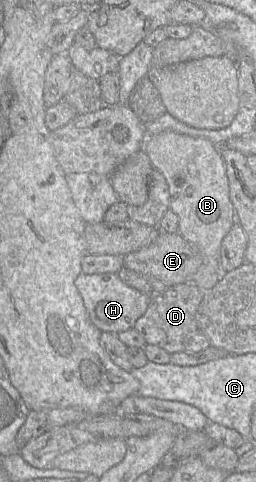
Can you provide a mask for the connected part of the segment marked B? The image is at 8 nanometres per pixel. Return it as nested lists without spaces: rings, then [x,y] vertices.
[[[161,132],[145,140],[143,150],[148,155],[154,169],[160,171],[168,184],[169,208],[178,216],[178,232],[186,241],[201,252],[203,262],[192,278],[192,284],[203,290],[210,290],[222,277],[220,248],[223,238],[236,221],[234,207],[229,197],[229,185],[221,152],[215,144],[201,137]]]

